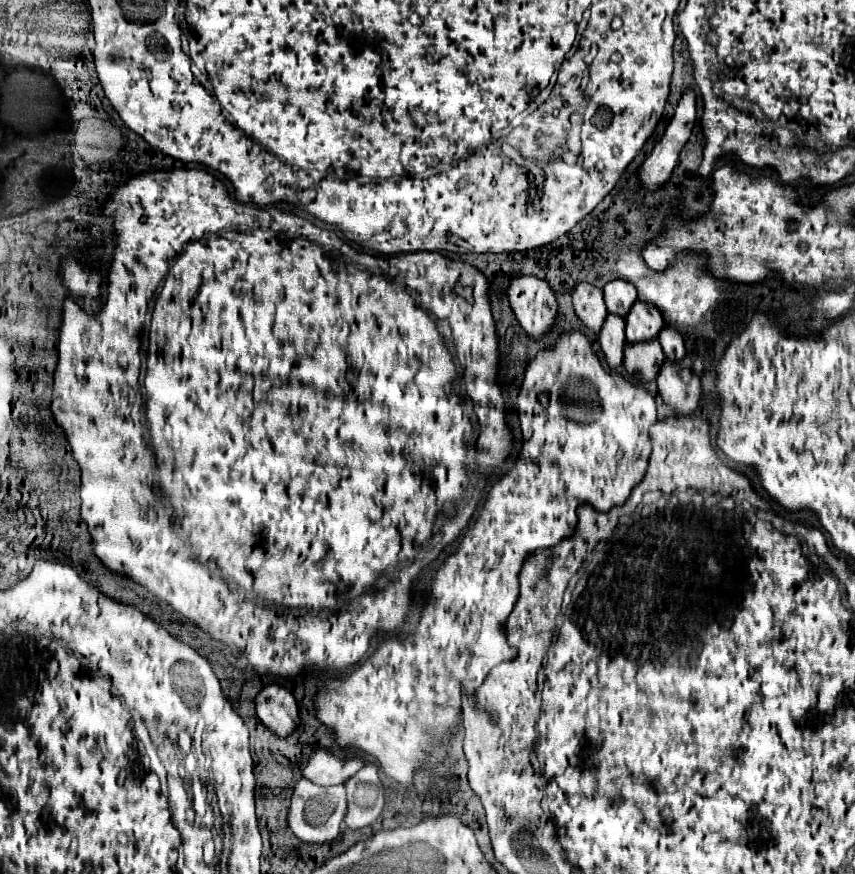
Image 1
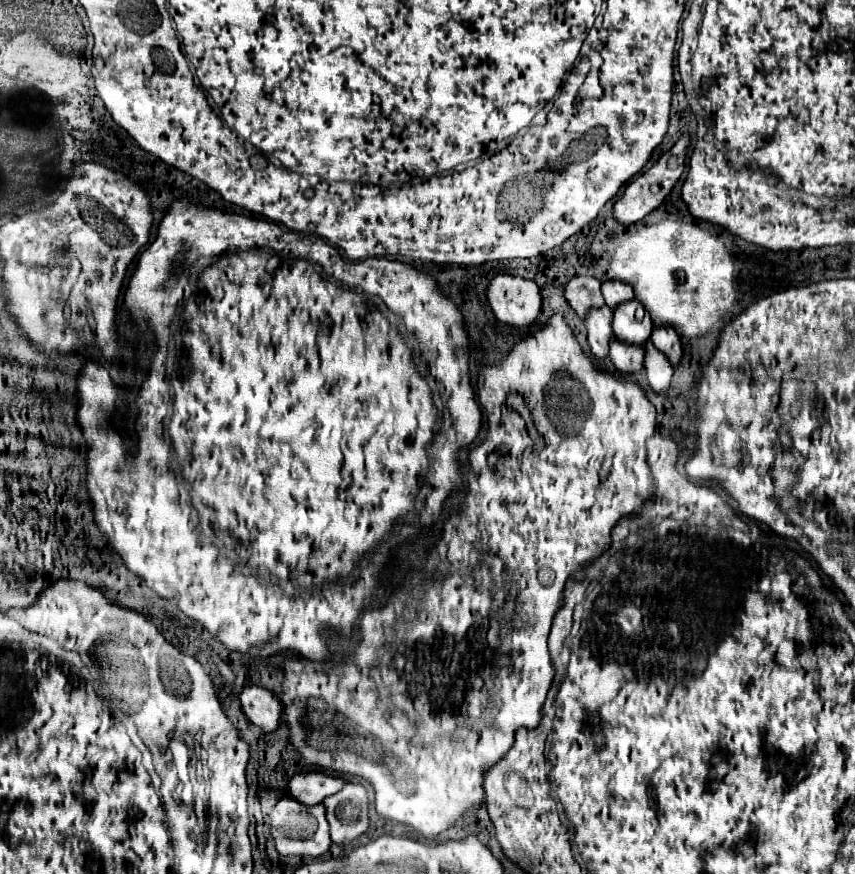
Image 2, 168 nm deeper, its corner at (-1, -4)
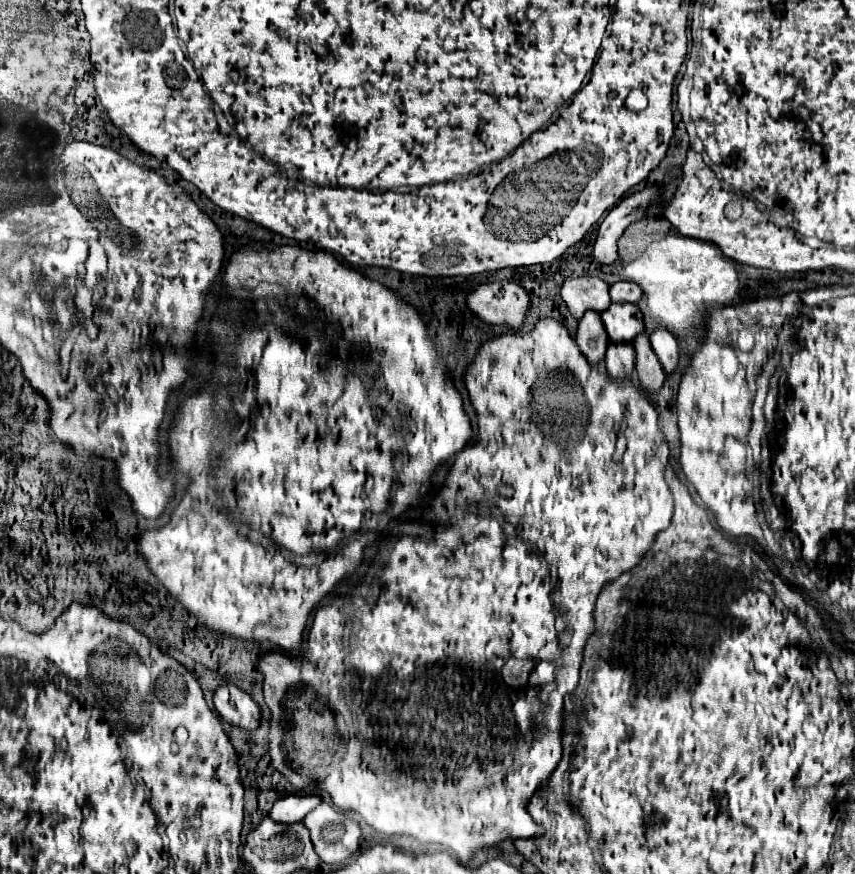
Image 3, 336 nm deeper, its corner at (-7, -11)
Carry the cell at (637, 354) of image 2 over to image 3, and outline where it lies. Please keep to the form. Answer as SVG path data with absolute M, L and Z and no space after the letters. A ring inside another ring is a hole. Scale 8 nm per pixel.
M609 343L605 351L605 367L607 373L617 377L629 377L635 369L635 351L631 343Z

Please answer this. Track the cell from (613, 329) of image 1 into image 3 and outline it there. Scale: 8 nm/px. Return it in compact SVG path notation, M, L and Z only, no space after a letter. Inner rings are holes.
M587 311L579 319L577 339L575 341L579 345L579 351L585 355L585 359L591 365L597 365L597 363L603 361L609 337L603 329L603 323L601 323L601 317L599 317L597 311Z

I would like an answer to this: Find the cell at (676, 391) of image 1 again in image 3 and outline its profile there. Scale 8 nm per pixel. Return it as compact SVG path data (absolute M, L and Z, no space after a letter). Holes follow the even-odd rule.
M641 333L635 341L631 341L631 345L635 349L635 371L641 387L647 391L657 391L665 381L665 373L651 349L651 343L647 341L647 335Z

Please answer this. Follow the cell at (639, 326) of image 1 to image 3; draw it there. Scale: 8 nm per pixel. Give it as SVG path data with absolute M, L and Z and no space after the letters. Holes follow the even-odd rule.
M611 303L603 313L601 321L605 325L609 341L623 343L633 341L639 333L643 333L643 317L635 305L629 303Z

